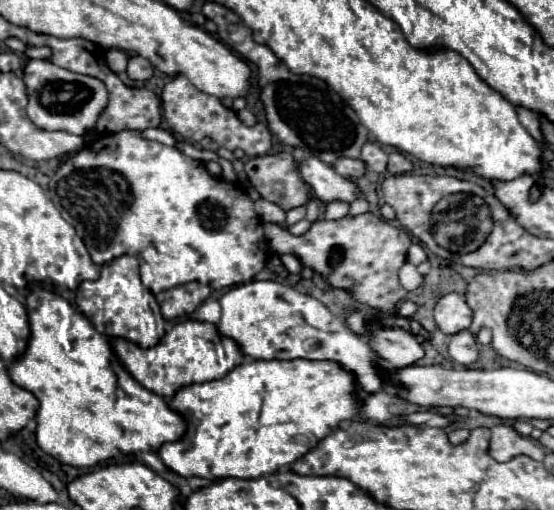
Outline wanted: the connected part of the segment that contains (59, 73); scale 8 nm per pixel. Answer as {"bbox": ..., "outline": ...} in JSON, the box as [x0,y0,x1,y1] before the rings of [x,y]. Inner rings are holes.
{"bbox":[23,59,107,135],"outline":[[[29,59],[23,67],[23,83],[27,91],[27,115],[45,131],[69,131],[83,135],[95,127],[97,117],[107,107],[107,87],[101,79],[67,71],[51,61]]]}

